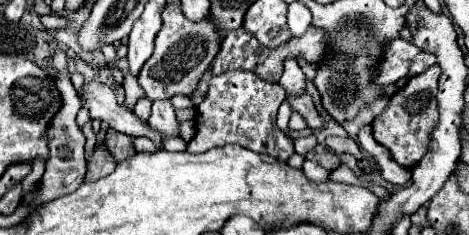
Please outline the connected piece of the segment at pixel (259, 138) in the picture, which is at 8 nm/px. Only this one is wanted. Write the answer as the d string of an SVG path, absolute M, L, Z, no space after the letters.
M226 71L212 75L204 101L196 107L196 135L188 141L188 153L204 153L208 149L236 143L250 151L270 155L286 163L294 155L294 143L284 131L276 127L276 115L280 103L286 99L286 91L278 83L268 83L250 71Z

